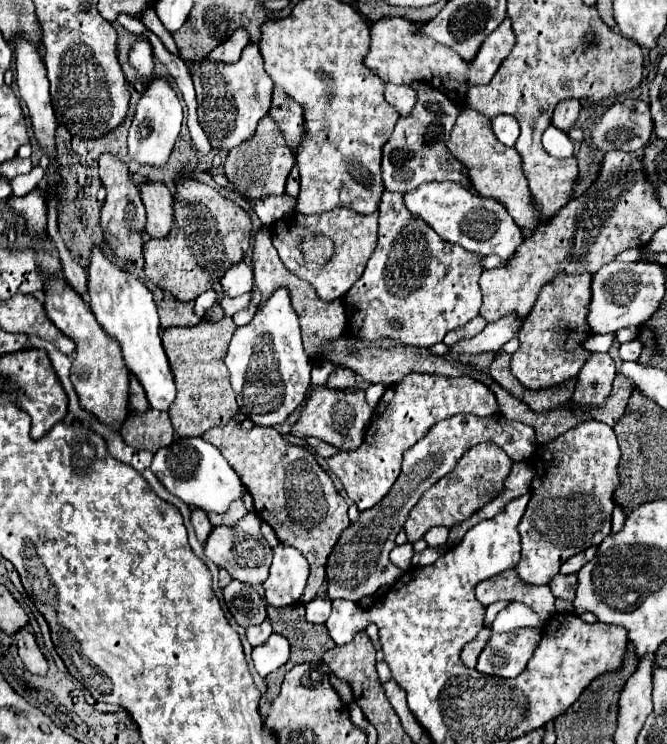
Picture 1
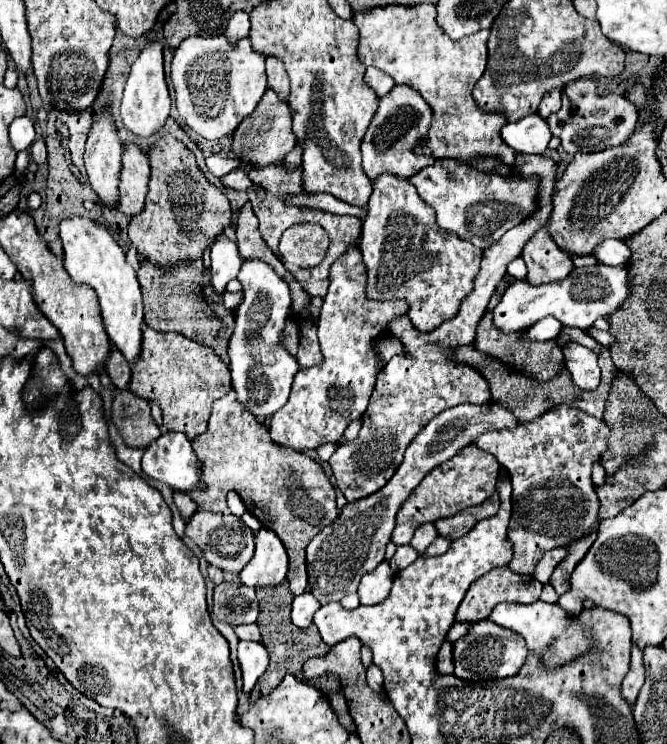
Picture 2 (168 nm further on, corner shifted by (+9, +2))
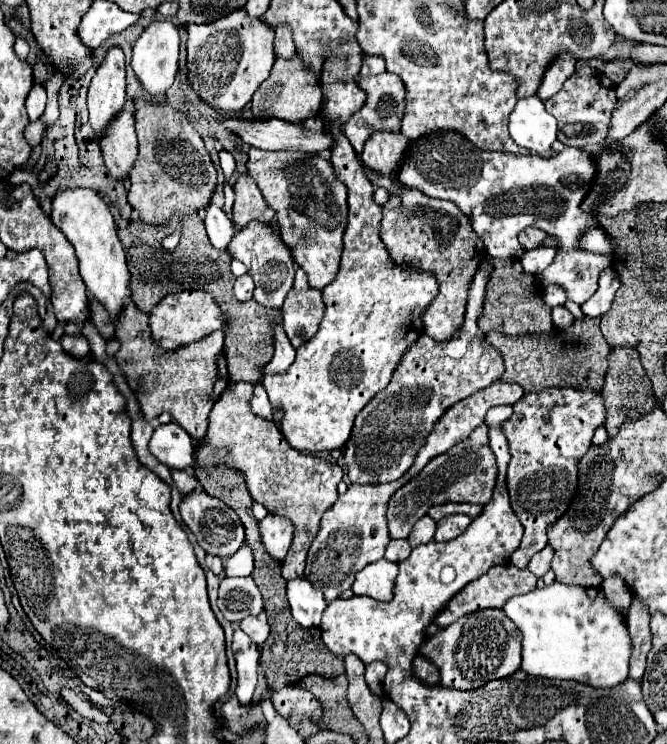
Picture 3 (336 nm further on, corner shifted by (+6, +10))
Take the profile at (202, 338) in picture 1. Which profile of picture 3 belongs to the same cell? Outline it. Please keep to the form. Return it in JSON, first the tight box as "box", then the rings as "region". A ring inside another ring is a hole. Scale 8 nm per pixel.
{"box":[115,303,229,441],"region":[[[129,303],[115,322],[115,336],[121,343],[115,361],[127,377],[145,419],[151,423],[163,411],[167,411],[173,421],[189,431],[193,441],[201,441],[207,433],[209,411],[221,391],[229,385],[227,361],[223,355],[223,333],[213,331],[199,341],[181,345],[175,351],[165,351],[151,337],[149,315],[141,313],[133,303]]]}

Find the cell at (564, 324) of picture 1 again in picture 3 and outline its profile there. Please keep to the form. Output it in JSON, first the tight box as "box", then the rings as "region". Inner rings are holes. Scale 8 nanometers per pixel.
{"box":[519,227,547,251],"region":[[[527,227],[519,233],[519,243],[525,251],[531,251],[531,249],[537,249],[543,245],[543,241],[547,239],[547,233],[537,229],[537,227]]]}

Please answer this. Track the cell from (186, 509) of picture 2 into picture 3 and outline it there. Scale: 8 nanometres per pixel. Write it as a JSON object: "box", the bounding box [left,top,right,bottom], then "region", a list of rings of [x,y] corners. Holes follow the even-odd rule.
{"box":[171,471,199,495],"region":[[[171,471],[171,475],[173,475],[173,481],[175,481],[175,485],[177,485],[177,489],[179,489],[181,495],[189,495],[189,493],[193,493],[193,491],[197,489],[197,485],[199,485],[199,481],[195,479],[195,475],[193,475],[191,471],[189,471],[189,473]]]}

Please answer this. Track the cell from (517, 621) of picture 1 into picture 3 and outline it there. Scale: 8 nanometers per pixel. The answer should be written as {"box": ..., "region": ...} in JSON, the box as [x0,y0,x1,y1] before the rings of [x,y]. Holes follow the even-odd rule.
{"box":[505,583,631,687],"region":[[[553,583],[531,593],[511,597],[505,615],[523,635],[521,669],[535,677],[575,679],[595,687],[613,687],[627,679],[631,641],[625,617],[605,601],[601,589]]]}

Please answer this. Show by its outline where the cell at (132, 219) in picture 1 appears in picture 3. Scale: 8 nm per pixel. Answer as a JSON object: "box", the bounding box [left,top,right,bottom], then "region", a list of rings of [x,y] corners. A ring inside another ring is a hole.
{"box":[89,47,125,137],"region":[[[119,47],[107,51],[89,87],[89,121],[97,137],[123,111],[125,105],[125,57]]]}

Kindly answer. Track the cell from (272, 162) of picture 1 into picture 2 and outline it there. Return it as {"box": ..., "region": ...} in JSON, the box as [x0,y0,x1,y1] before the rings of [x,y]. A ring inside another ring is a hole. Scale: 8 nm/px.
{"box":[232,87,294,167],"region":[[[268,87],[268,91],[262,95],[262,101],[258,101],[258,109],[238,129],[234,131],[232,141],[232,153],[244,161],[250,163],[250,167],[264,167],[270,163],[280,163],[290,149],[294,149],[294,133],[290,125],[290,105],[288,101],[282,101],[274,89]]]}

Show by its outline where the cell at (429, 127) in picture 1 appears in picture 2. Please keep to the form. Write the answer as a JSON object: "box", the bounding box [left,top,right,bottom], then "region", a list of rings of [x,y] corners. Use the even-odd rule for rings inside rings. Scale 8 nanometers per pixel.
{"box":[362,85,436,179],"region":[[[394,85],[386,97],[378,99],[378,113],[374,115],[374,121],[370,123],[364,139],[362,139],[362,169],[370,179],[376,179],[382,173],[392,173],[398,177],[412,177],[422,167],[432,165],[436,159],[426,155],[416,155],[414,147],[418,143],[418,137],[424,135],[432,121],[432,109],[428,103],[420,97],[418,91],[406,85]]]}

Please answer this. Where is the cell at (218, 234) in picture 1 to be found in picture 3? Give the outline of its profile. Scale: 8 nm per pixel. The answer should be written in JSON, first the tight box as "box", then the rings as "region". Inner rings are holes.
{"box":[129,99,217,225],"region":[[[137,99],[135,109],[137,109],[135,127],[137,127],[137,139],[139,139],[139,157],[137,157],[137,165],[133,167],[133,173],[129,175],[129,185],[131,185],[129,203],[137,211],[139,219],[149,225],[165,225],[175,215],[193,215],[201,209],[207,209],[217,189],[217,169],[203,147],[201,135],[187,123],[185,115],[181,115],[179,111],[167,105],[155,105],[155,103]]]}

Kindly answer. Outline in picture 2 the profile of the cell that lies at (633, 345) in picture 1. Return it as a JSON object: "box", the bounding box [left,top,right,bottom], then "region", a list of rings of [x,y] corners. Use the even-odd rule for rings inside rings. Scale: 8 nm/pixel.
{"box":[586,327,614,347],"region":[[[590,327],[590,329],[586,329],[586,333],[588,333],[590,337],[594,337],[598,343],[606,345],[606,347],[610,347],[610,345],[614,343],[614,337],[612,337],[608,331],[600,331],[600,329],[596,329],[596,327]]]}

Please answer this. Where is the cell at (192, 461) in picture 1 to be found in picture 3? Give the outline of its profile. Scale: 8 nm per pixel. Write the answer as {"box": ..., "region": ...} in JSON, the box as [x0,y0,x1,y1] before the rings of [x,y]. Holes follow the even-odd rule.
{"box":[149,421,193,471],"region":[[[175,421],[159,425],[149,441],[151,455],[169,469],[187,471],[193,467],[193,439]]]}

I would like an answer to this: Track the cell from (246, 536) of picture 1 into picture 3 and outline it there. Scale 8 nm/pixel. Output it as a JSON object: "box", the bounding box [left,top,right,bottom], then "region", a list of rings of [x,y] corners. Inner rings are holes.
{"box":[179,493,245,559],"region":[[[189,493],[183,497],[179,511],[181,511],[183,523],[191,529],[191,533],[195,533],[199,545],[211,555],[227,559],[245,543],[245,527],[239,515],[217,497],[211,497],[207,493]]]}

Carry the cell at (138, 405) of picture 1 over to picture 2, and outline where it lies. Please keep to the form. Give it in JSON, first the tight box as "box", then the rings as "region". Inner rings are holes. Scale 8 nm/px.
{"box":[106,345,130,389],"region":[[[110,345],[110,355],[106,359],[106,371],[108,371],[112,383],[118,389],[128,389],[128,383],[130,383],[130,365],[128,365],[126,357],[122,357],[122,353],[118,353],[112,345]]]}

